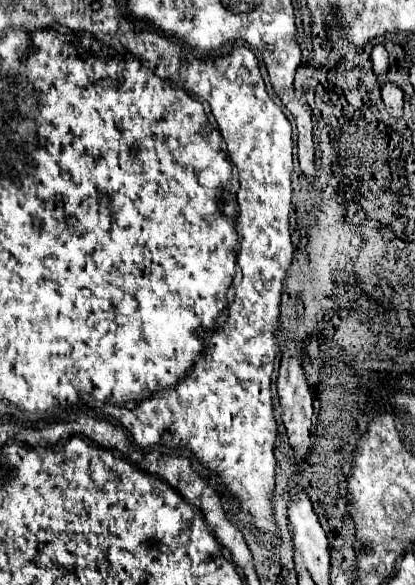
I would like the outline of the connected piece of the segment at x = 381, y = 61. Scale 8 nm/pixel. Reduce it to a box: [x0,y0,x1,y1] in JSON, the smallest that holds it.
[371,44,389,76]

